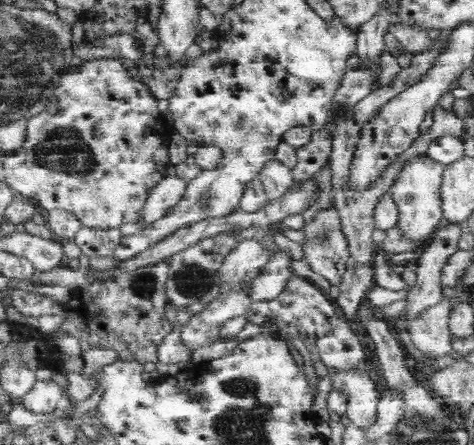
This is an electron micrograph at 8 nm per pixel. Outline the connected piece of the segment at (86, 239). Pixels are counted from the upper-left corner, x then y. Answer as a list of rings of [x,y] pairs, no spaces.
[[[83,226],[75,234],[75,244],[86,256],[112,256],[123,234],[119,228],[90,228]]]

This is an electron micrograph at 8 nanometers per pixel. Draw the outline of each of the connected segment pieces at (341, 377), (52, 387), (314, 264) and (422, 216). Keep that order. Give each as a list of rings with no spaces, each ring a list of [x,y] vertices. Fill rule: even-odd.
[[[361,370],[338,371],[330,375],[333,389],[348,395],[347,417],[358,428],[370,428],[377,419],[379,395],[371,374]]]
[[[37,380],[36,386],[22,397],[21,402],[34,414],[50,414],[64,402],[63,390],[56,382]]]
[[[336,209],[320,211],[312,222],[302,226],[305,235],[305,243],[302,244],[304,261],[311,267],[311,270],[322,275],[333,286],[339,286],[340,280],[346,270],[348,260],[348,241],[340,230],[340,217]]]
[[[423,154],[404,165],[391,186],[390,191],[398,207],[397,225],[402,236],[414,243],[414,248],[425,247],[431,236],[444,224],[440,196],[444,167]]]

